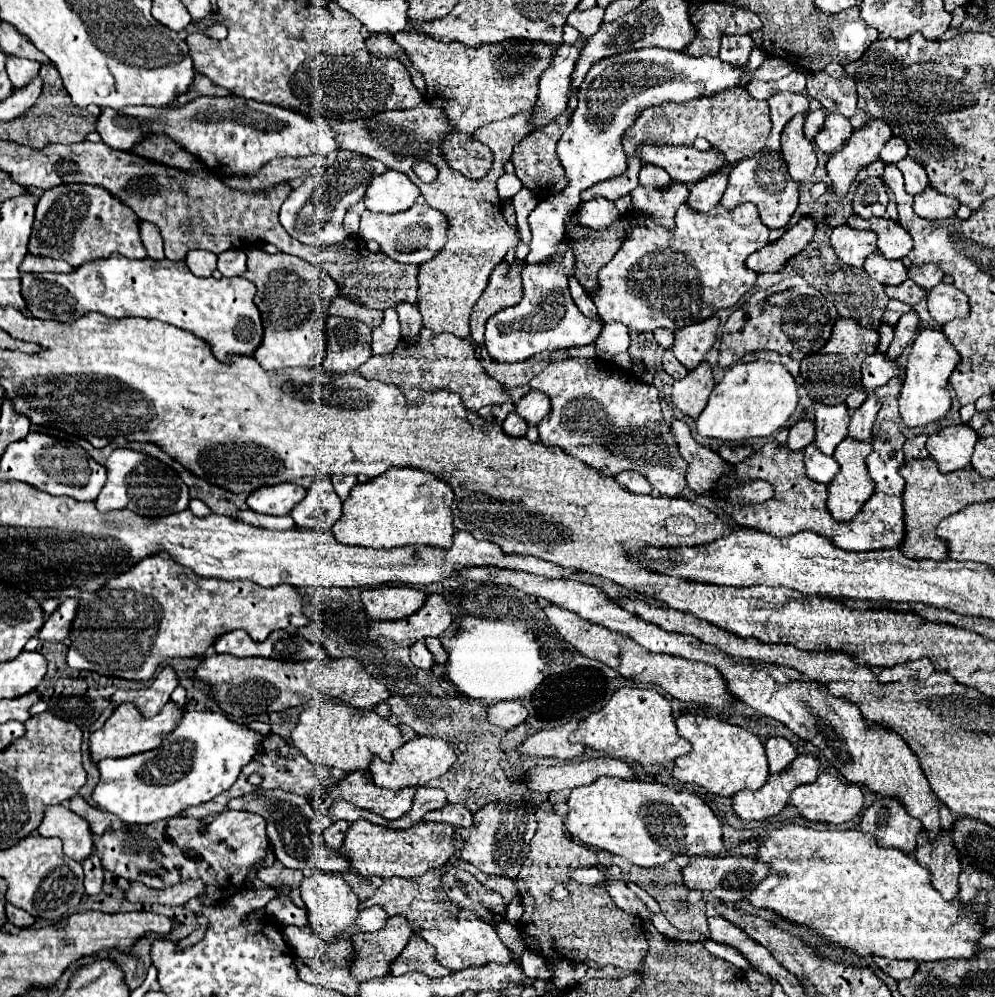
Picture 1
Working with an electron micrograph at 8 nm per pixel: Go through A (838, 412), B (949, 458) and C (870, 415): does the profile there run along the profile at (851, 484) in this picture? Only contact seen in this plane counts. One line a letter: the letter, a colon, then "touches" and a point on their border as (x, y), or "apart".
A: touches (839, 443)
B: apart
C: touches (858, 439)

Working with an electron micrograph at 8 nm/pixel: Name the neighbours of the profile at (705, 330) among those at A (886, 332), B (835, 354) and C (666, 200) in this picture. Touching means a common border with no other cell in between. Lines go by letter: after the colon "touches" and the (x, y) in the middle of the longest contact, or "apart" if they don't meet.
A: apart
B: apart
C: apart

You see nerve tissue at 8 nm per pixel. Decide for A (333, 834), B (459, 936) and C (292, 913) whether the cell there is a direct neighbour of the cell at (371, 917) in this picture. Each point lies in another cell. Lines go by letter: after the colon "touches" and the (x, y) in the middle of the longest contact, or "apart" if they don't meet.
A: apart
B: touches (379, 906)
C: apart

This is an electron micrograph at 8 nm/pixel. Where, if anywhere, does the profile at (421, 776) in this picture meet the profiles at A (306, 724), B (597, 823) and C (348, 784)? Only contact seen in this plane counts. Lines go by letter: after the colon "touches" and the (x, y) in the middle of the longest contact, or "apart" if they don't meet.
A: touches (383, 759)
B: apart
C: touches (387, 787)

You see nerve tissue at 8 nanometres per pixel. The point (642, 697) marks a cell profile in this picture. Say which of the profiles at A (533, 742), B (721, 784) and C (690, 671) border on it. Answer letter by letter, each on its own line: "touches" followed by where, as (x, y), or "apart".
A: touches (577, 742)
B: touches (686, 739)
C: touches (642, 685)

